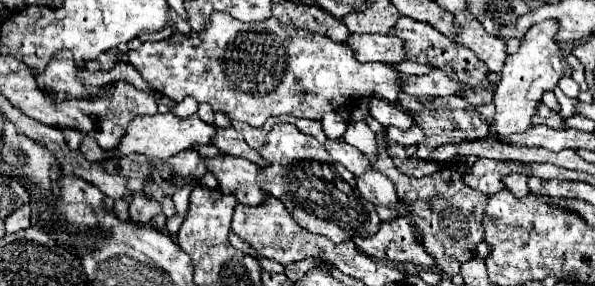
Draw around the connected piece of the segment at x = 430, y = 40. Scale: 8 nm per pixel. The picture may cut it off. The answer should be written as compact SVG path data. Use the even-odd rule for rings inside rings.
M402 16L396 26L392 28L394 36L402 38L404 44L406 44L406 58L408 60L414 60L414 62L422 62L422 64L432 64L434 68L442 68L450 78L454 78L456 82L460 84L468 84L468 86L478 86L478 84L484 84L484 86L490 86L486 74L486 64L484 62L478 62L478 58L474 58L474 54L470 54L470 50L466 50L464 46L458 46L454 40L446 38L444 34L440 34L436 28L424 24L424 22L418 22L418 20L412 20L412 18L406 18Z

